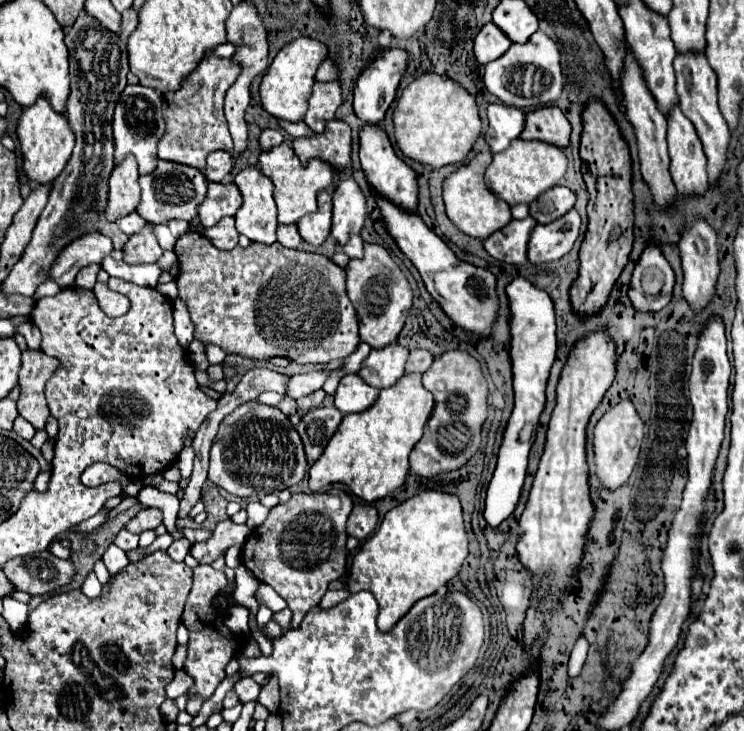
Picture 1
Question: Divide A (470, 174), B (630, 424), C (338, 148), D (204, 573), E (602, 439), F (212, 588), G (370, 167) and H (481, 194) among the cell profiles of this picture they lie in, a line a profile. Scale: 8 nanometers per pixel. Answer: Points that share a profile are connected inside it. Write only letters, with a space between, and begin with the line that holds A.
A H
B E
C
D F
G

